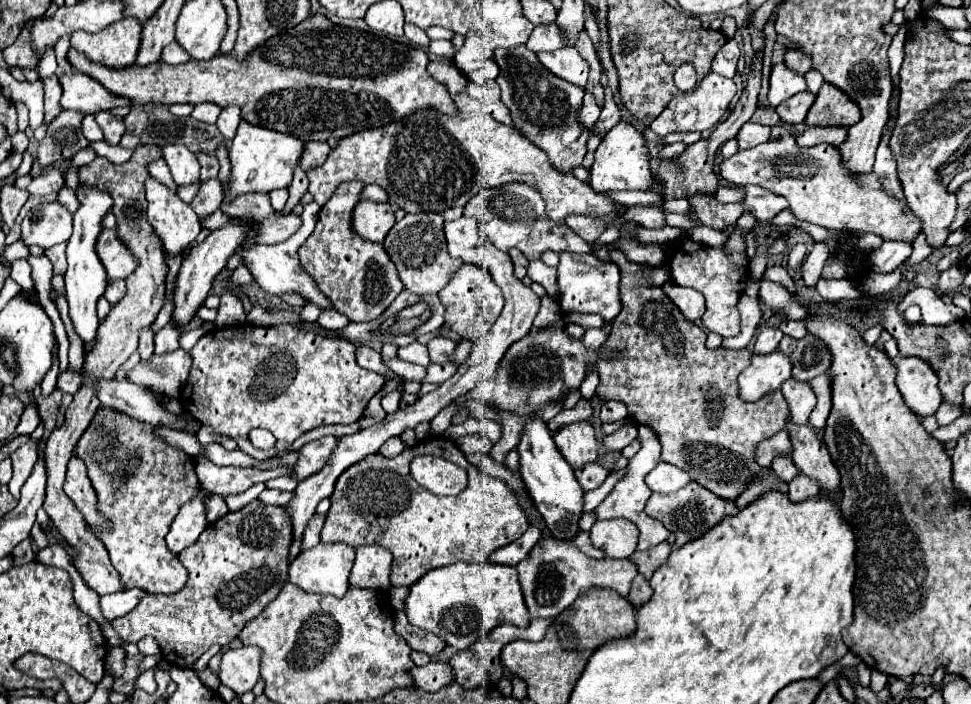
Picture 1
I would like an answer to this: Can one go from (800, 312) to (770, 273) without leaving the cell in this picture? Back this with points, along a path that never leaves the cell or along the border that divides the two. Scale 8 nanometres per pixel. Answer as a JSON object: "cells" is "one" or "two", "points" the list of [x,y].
{"cells":"two","points":[[763,278],[782,284],[785,288],[787,288],[787,290],[789,290],[790,293],[792,293]]}

